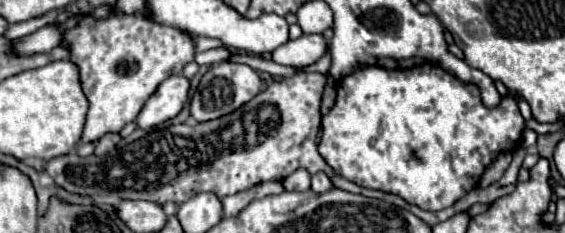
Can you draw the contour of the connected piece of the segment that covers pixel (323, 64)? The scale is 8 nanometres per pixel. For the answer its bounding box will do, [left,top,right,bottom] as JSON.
[296,50,332,72]

